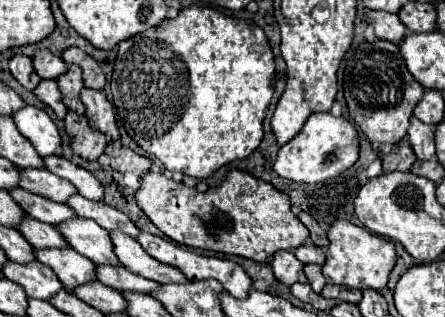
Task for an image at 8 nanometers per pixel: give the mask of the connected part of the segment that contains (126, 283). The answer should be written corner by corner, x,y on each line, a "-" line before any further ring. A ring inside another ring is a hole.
95,265
95,273
99,275
97,281
101,281
103,285
109,285
117,291
139,291
149,295
153,289
159,287
159,283
149,281
145,277
139,277
131,271
127,271
125,267
99,267

